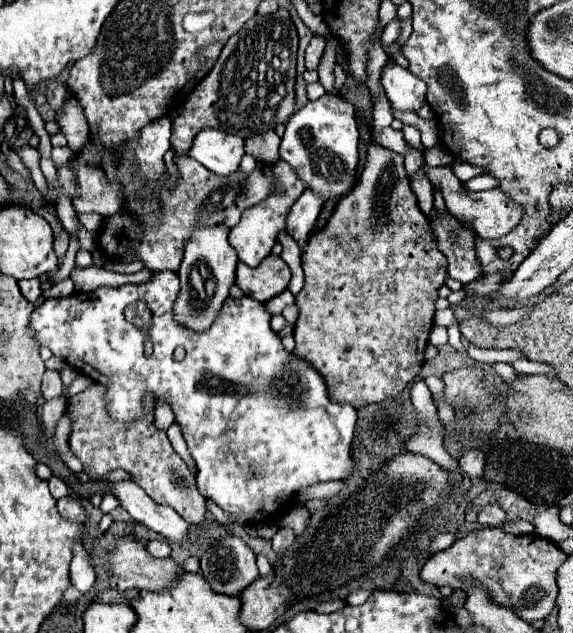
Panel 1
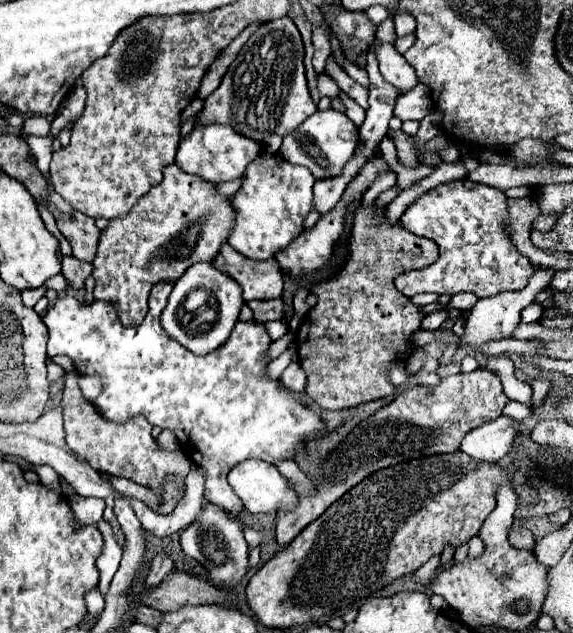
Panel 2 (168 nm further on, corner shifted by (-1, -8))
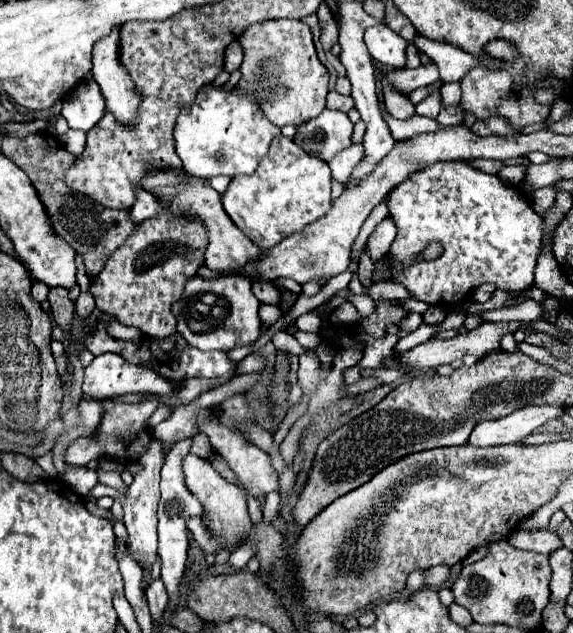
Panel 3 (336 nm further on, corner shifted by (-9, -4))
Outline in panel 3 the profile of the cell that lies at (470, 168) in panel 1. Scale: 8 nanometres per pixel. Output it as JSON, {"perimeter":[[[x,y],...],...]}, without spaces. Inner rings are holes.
{"perimeter":[[[505,166],[499,174],[501,174],[503,182],[507,182],[509,186],[517,186],[521,182],[523,170],[521,170],[521,166]]]}

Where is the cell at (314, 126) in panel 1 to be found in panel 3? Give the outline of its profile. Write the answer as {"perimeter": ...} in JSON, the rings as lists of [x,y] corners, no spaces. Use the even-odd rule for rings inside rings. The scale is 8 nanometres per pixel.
{"perimeter":[[[323,110],[315,120],[297,126],[295,140],[309,154],[329,162],[337,152],[351,146],[353,122],[345,112]]]}

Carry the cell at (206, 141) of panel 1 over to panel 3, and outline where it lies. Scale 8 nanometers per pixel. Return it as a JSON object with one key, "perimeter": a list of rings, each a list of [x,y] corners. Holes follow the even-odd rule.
{"perimeter":[[[205,84],[197,92],[195,102],[189,108],[181,108],[173,128],[183,170],[203,180],[219,174],[229,178],[235,174],[251,174],[267,154],[271,140],[279,134],[281,128],[265,118],[255,94],[241,96],[237,88],[223,90],[223,86],[213,84]]]}

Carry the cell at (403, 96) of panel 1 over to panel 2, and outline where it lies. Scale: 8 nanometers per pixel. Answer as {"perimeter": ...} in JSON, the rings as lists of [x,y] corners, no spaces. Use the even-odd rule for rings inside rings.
{"perimeter":[[[379,42],[377,48],[377,60],[379,60],[379,70],[381,76],[395,86],[401,94],[413,90],[417,86],[417,74],[413,72],[413,66],[407,64],[407,60],[395,50],[393,44]]]}

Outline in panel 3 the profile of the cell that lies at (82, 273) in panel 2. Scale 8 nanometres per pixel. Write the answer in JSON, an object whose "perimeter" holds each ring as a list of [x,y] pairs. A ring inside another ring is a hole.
{"perimeter":[[[91,292],[81,294],[81,296],[77,298],[77,302],[75,302],[75,314],[79,316],[79,320],[81,320],[81,322],[85,322],[85,320],[91,316],[93,308],[95,308],[95,300],[93,300]]]}

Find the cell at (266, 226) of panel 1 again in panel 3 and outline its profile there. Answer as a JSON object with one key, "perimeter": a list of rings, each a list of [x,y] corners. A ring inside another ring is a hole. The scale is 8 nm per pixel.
{"perimeter":[[[279,134],[269,154],[253,174],[237,174],[221,194],[223,208],[243,234],[261,250],[279,244],[285,236],[301,232],[307,224],[325,216],[331,208],[331,170],[327,162],[307,154],[301,146]]]}

